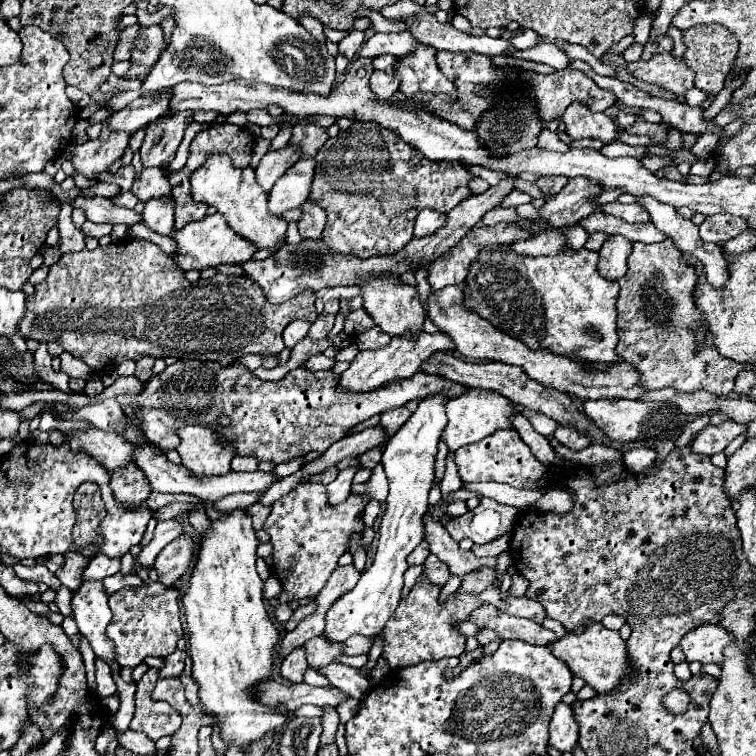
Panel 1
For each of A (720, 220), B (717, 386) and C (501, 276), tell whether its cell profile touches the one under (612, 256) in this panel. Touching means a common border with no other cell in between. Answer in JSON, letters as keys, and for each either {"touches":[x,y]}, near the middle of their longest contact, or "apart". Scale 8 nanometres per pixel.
{"A":"apart","B":{"touches":[626,263]},"C":{"touches":[600,273]}}

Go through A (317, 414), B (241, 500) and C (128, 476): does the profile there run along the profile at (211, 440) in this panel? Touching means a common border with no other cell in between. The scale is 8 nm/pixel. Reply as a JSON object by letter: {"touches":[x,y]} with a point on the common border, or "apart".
{"A":{"touches":[189,424]},"B":"apart","C":"apart"}

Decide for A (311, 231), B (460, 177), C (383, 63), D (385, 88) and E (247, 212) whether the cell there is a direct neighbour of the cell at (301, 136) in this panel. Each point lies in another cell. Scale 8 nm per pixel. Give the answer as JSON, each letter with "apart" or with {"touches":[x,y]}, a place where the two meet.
{"A":"apart","B":{"touches":[321,147]},"C":"apart","D":"apart","E":"apart"}

